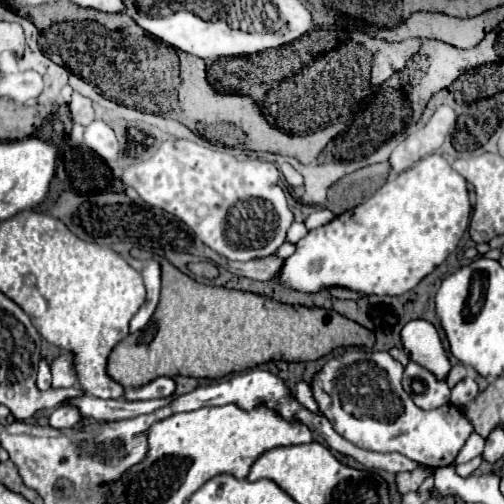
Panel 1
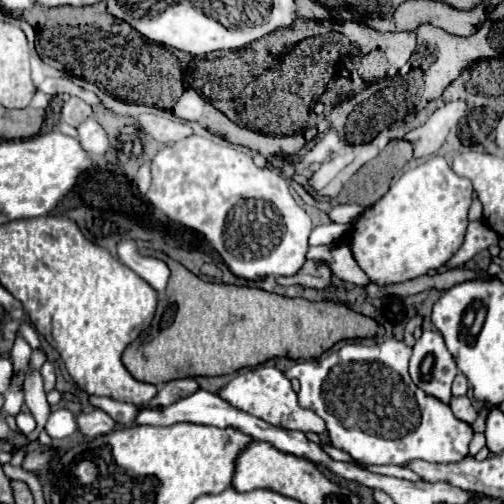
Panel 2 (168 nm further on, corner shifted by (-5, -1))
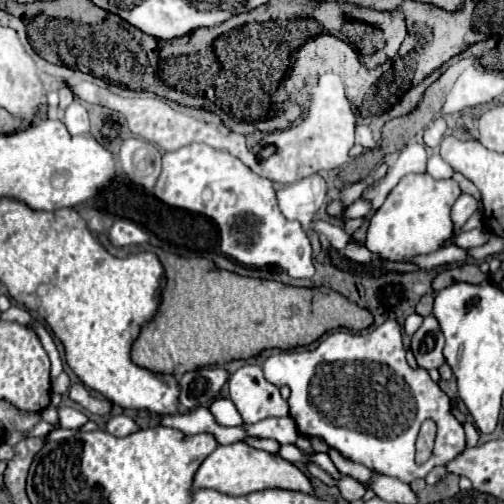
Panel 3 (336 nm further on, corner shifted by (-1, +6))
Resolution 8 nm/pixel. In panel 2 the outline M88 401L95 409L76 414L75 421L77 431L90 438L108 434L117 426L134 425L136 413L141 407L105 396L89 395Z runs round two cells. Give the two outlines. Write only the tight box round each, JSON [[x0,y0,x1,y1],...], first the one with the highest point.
[[88,395,141,427],[75,409,117,438]]

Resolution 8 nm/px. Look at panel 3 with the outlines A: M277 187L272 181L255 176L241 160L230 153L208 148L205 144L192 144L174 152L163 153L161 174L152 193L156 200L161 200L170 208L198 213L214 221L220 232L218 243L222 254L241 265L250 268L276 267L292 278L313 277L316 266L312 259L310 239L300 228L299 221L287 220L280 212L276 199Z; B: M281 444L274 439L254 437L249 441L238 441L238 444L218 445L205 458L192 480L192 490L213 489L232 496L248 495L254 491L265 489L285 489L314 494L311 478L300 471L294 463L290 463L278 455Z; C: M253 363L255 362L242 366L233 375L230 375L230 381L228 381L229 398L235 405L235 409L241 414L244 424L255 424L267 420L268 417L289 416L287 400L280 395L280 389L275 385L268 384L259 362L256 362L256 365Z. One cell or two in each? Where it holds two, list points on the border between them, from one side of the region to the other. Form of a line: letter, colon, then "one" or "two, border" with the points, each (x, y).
A: one
B: two, border (252, 442), (256, 448), (277, 454)
C: one

